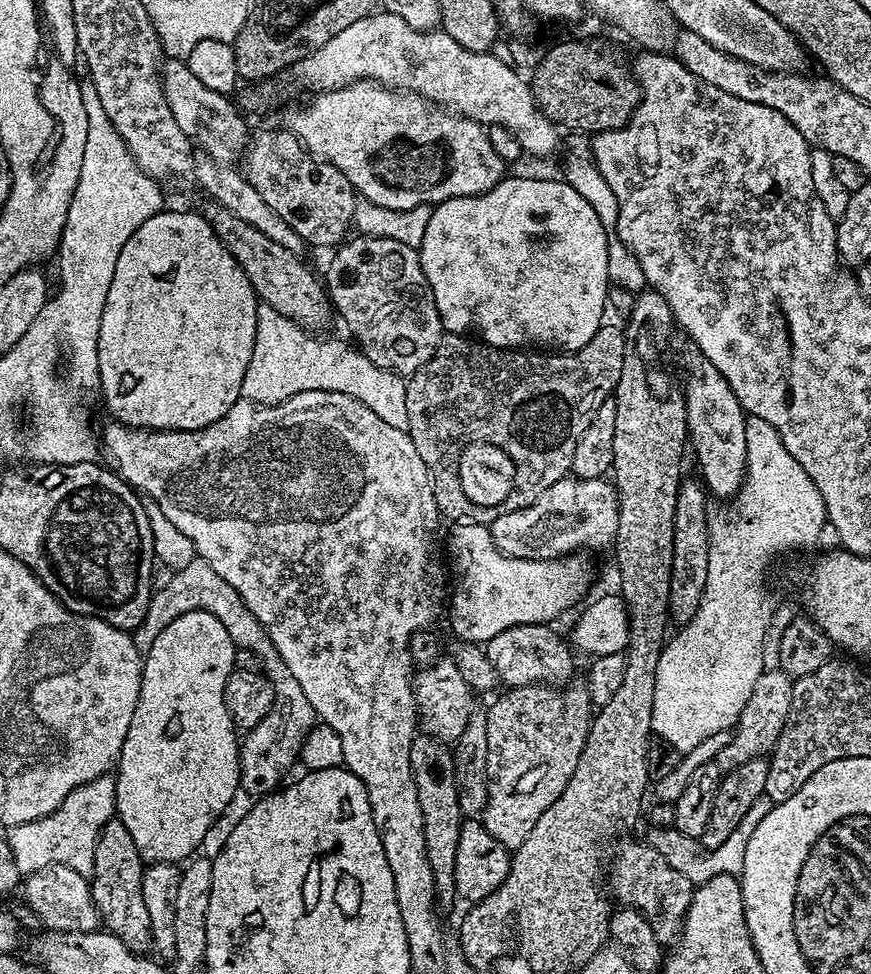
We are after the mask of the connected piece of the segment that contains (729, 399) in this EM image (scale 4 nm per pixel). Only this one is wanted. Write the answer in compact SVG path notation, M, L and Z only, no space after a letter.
M692 350L688 356L688 377L683 377L682 387L686 414L688 415L688 438L690 448L696 451L696 458L700 462L702 483L717 501L724 502L727 498L735 497L744 486L744 476L748 472L748 455L746 454L746 413L738 402L734 390L730 390L730 382L722 378L722 374L711 364L699 350Z

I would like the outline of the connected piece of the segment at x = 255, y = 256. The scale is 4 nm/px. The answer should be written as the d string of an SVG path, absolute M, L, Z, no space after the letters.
M215 202L205 203L202 215L210 222L210 226L221 242L234 254L238 266L250 278L250 286L254 286L257 297L269 304L278 314L290 318L298 326L307 328L313 334L320 334L331 320L334 320L332 301L328 299L328 290L323 279L320 280L300 261L297 253L286 250L286 246L278 246L278 242L266 238L262 230L254 230L250 222L242 222L235 214L230 214L226 206Z

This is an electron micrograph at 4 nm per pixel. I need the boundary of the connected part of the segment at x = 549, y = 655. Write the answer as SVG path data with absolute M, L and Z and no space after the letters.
M546 624L510 626L510 630L502 630L502 634L486 641L490 666L494 666L501 685L504 684L508 688L525 688L527 684L568 682L573 679L573 649L565 641L565 645L560 641L560 636L554 629L555 627Z

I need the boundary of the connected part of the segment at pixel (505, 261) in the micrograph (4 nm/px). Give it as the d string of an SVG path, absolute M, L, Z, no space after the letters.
M511 174L477 196L463 196L450 198L446 202L435 205L430 214L430 223L426 226L426 238L422 238L420 247L420 261L422 270L426 274L426 282L430 282L430 290L434 294L436 309L440 320L448 334L475 334L483 343L495 348L511 348L513 350L528 350L539 346L544 350L559 350L561 353L576 352L600 329L605 323L604 308L608 304L610 281L606 270L606 254L610 239L609 229L598 222L598 214L574 186L570 186L563 178L554 181L535 181L533 179L516 178Z

